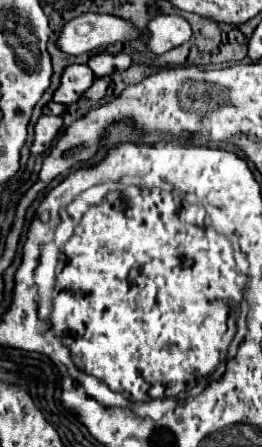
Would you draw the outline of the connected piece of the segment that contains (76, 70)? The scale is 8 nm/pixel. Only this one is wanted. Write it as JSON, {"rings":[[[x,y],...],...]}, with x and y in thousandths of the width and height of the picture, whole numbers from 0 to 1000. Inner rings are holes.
{"rings":[[[263,145],[240,159],[233,190],[202,213],[202,226],[240,235],[271,235],[302,226],[324,213],[324,204],[347,195],[347,181],[363,181],[363,168],[332,145]]]}

